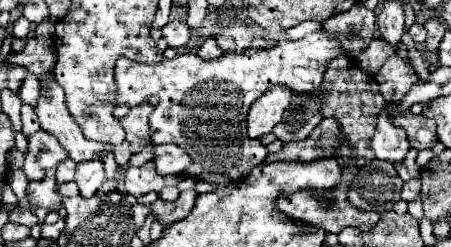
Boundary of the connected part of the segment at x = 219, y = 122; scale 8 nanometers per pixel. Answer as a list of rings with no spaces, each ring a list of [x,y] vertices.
[[[319,30],[315,34],[309,34],[301,40],[289,42],[289,40],[279,40],[273,48],[265,50],[247,50],[243,54],[231,52],[225,54],[217,60],[203,60],[197,54],[183,54],[175,56],[173,60],[163,60],[159,64],[139,64],[127,58],[119,58],[115,66],[115,82],[117,82],[117,106],[127,104],[135,106],[141,104],[145,98],[151,94],[159,98],[159,105],[150,116],[151,142],[153,144],[177,144],[183,148],[187,154],[191,154],[191,166],[183,170],[185,176],[195,178],[197,182],[215,182],[219,180],[219,188],[225,188],[227,184],[237,184],[247,176],[255,166],[263,164],[267,158],[267,150],[259,140],[247,138],[247,110],[249,106],[271,86],[287,86],[291,92],[313,92],[321,86],[323,74],[325,74],[325,64],[343,54],[343,50],[337,46],[335,38]]]

